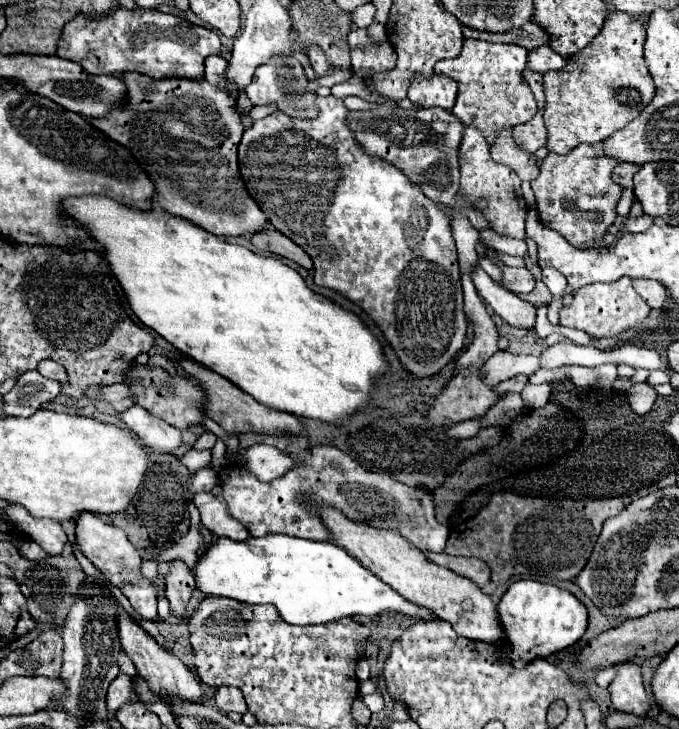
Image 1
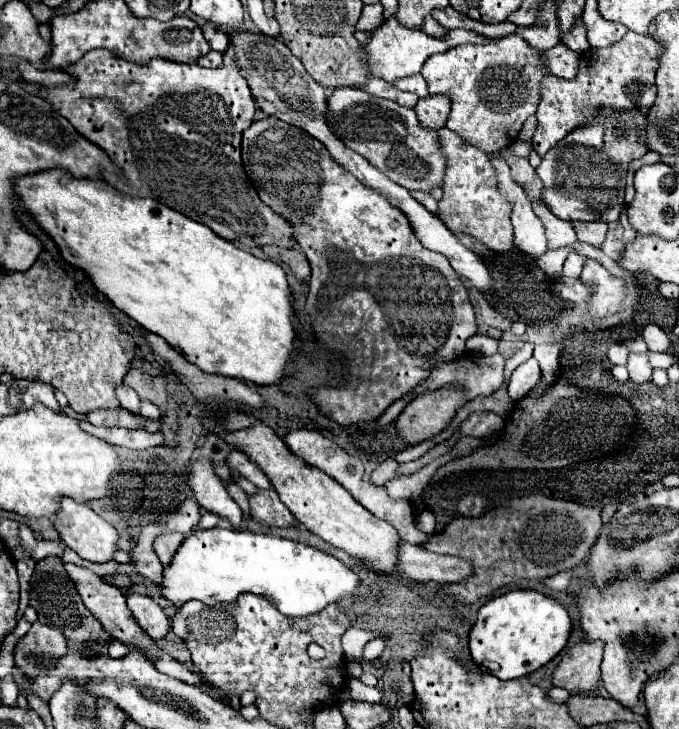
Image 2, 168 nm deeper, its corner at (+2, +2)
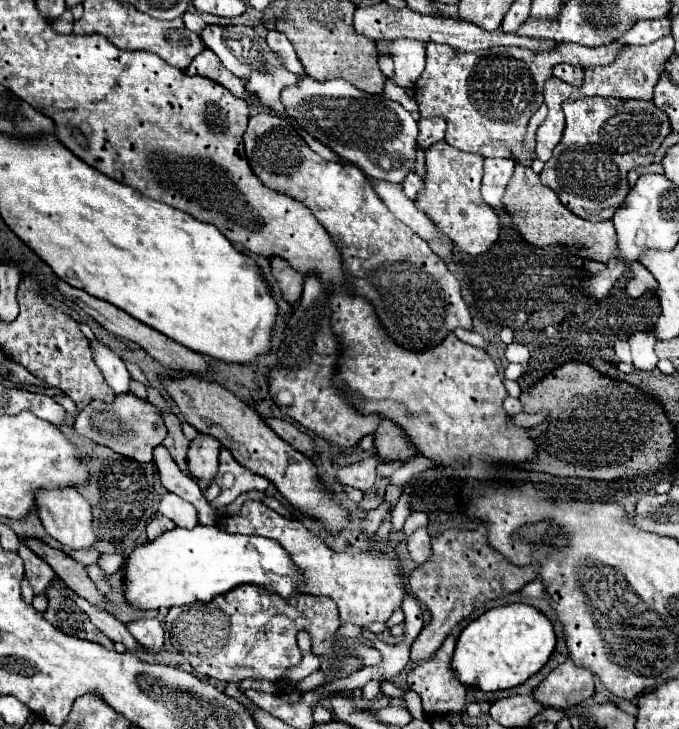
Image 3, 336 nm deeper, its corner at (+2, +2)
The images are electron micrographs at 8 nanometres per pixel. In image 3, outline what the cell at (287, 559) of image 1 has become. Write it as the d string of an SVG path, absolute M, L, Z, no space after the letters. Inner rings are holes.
M195 526L191 530L173 528L137 546L123 564L123 594L135 610L161 610L191 602L211 602L211 598L241 584L257 584L291 598L299 594L299 578L301 572L275 540L229 534L217 526Z

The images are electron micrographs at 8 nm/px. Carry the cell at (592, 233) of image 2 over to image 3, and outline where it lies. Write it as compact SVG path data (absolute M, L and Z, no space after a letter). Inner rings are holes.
M515 164L515 174L511 176L507 190L503 194L503 204L509 212L515 214L525 214L525 220L517 226L517 230L521 232L521 236L533 244L533 246L551 246L551 244L559 244L569 248L571 254L579 256L579 258L587 258L587 260L597 260L597 262L609 262L611 254L617 248L617 234L613 228L613 222L587 222L575 214L571 214L571 210L567 210L559 198L553 194L553 190L549 190L547 186L541 184L539 174L535 174L529 166L523 164Z

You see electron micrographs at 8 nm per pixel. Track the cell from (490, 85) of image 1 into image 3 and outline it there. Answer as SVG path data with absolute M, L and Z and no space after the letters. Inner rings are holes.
M425 44L427 64L415 82L415 100L421 118L443 118L447 122L445 142L463 152L475 152L483 158L535 160L535 152L527 150L527 122L543 104L543 84L551 78L551 68L559 62L575 66L611 64L623 44L587 48L579 44L561 44L549 52L531 52L523 48L491 48L477 52L457 52L447 44Z

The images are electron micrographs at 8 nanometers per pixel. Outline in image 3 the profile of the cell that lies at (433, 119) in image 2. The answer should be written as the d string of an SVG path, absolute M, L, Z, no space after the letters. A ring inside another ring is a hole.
M425 118L425 120L419 120L419 136L417 136L419 148L427 150L435 142L443 140L443 136L445 136L445 120L443 118Z

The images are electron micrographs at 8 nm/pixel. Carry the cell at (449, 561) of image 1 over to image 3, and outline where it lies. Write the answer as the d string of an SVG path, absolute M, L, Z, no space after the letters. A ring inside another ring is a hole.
M247 500L235 516L221 516L217 526L231 534L265 536L277 540L283 548L287 548L287 554L291 554L295 566L303 570L303 578L307 578L307 590L303 592L313 596L331 596L331 600L337 604L341 624L349 622L355 626L365 626L369 622L387 622L391 612L401 606L403 586L389 554L375 556L367 552L333 552L319 536L311 534L303 522L287 520L257 500Z

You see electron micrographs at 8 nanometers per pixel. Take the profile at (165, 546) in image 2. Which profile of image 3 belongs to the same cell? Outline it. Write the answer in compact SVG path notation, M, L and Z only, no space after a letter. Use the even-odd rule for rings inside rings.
M155 514L153 520L147 524L147 536L149 536L149 540L153 540L153 538L157 538L159 534L163 534L163 532L167 532L167 530L173 530L173 528L175 528L175 524L173 524L169 518L165 518L165 516L161 516L161 514Z

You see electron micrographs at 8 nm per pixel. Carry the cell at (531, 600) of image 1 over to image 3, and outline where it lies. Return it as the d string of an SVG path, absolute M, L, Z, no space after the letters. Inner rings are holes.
M527 604L501 606L481 614L459 634L451 656L451 670L465 686L475 686L483 692L509 690L539 672L549 660L553 648L553 624L541 612Z

